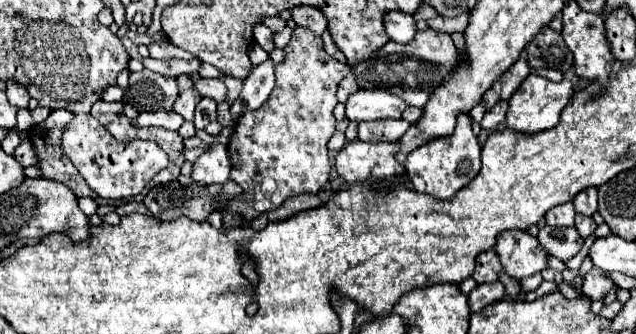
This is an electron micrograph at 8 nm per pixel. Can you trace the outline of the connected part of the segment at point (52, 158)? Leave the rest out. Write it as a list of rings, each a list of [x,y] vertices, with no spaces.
[[[54,109],[42,125],[36,125],[30,131],[30,141],[34,143],[38,167],[42,177],[62,181],[78,197],[96,197],[94,191],[88,185],[84,185],[84,179],[76,175],[76,169],[72,167],[72,163],[62,155],[60,137],[70,119],[72,119],[72,113],[66,115],[64,109]]]

